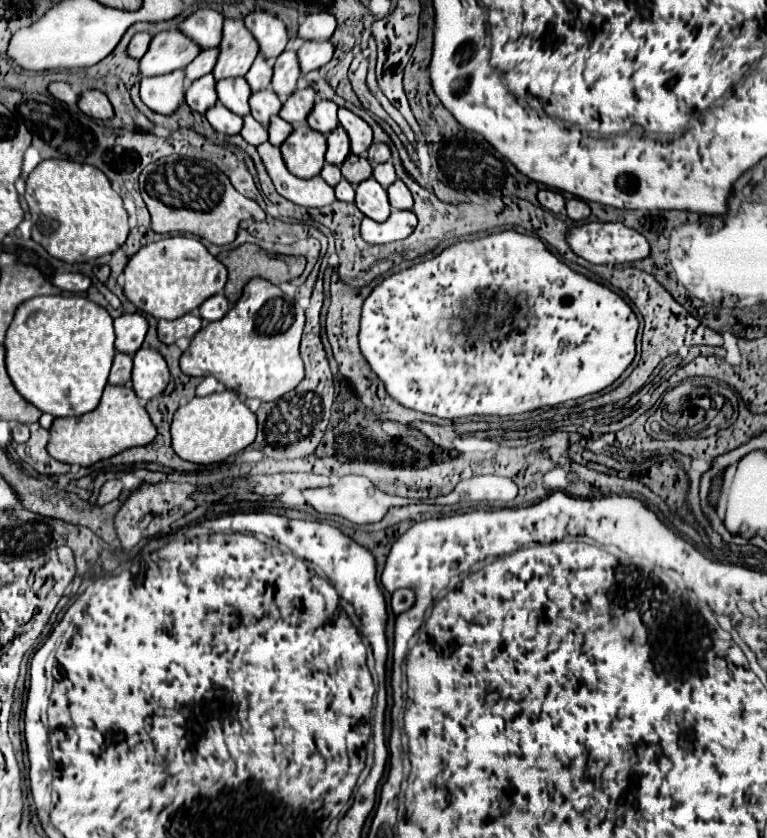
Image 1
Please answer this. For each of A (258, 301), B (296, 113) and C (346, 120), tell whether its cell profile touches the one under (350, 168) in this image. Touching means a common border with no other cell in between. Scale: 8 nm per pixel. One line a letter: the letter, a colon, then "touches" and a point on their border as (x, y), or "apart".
A: apart
B: apart
C: touches (357, 153)

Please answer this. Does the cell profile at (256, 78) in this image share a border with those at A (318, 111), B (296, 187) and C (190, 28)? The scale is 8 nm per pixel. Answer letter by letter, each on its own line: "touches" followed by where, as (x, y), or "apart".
A: apart
B: apart
C: apart

